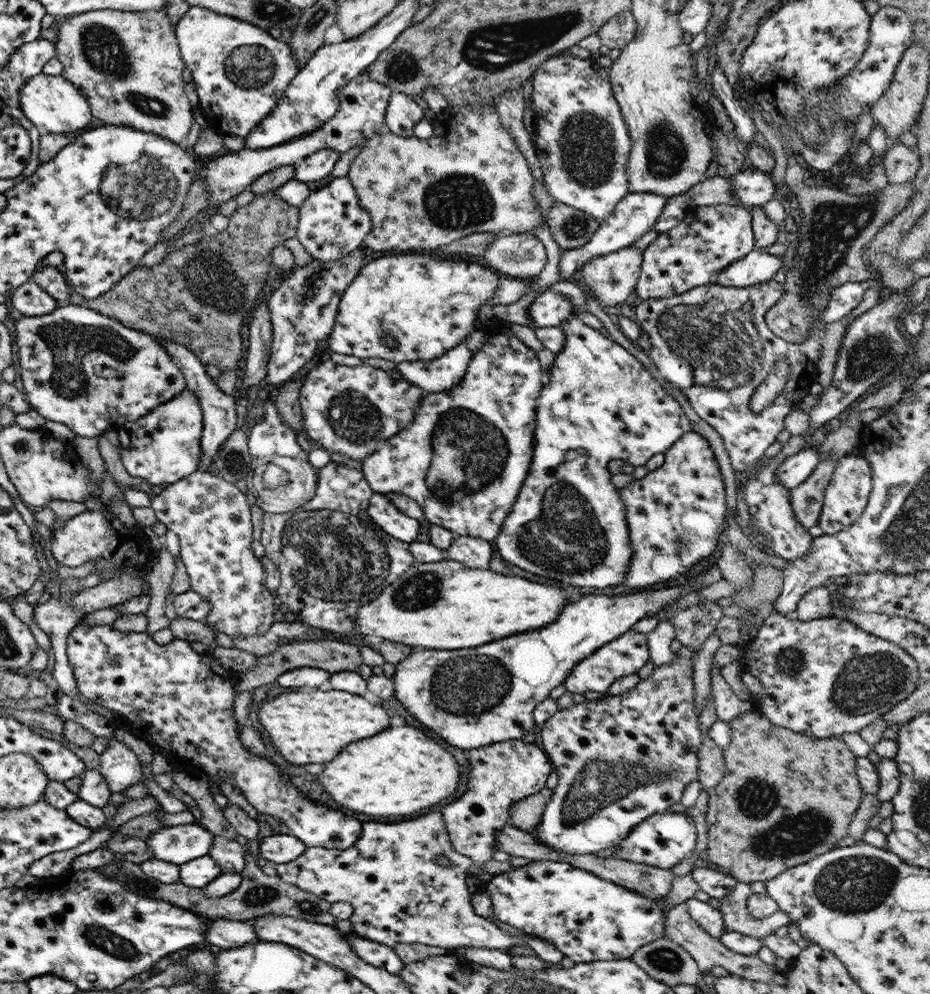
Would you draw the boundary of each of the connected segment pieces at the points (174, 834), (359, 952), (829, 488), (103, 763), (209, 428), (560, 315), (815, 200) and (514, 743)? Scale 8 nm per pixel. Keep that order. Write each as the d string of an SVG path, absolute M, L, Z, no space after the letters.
M195 823L159 827L144 842L150 858L181 865L208 854L213 834Z
M352 932L341 934L348 940L350 947L355 951L356 957L364 960L367 964L372 964L394 975L397 975L404 967L404 964L399 960L392 948L378 942L359 938Z
M849 454L838 459L824 490L817 526L825 535L838 533L841 529L851 526L865 508L871 489L872 472L864 458Z
M109 737L107 747L98 756L99 774L111 793L123 794L125 788L137 784L141 778L141 765L125 744Z
M167 339L156 341L166 350L175 366L179 368L185 379L185 390L194 393L194 397L199 402L202 410L202 431L200 434L200 457L198 458L197 471L203 472L211 464L213 456L222 442L235 431L237 416L234 411L235 398L218 390L215 380L211 379L206 373L200 360L183 345L174 343Z
M551 290L539 293L527 308L527 314L534 327L557 327L573 313L572 304L560 294Z
M797 164L787 166L785 172L785 185L789 186L793 193L797 206L801 214L801 220L797 228L797 248L793 256L793 264L787 268L782 283L781 298L772 304L772 307L764 314L764 321L767 328L781 340L792 344L801 344L808 337L810 324L814 318L827 306L830 295L829 290L837 288L846 282L869 281L871 275L865 269L864 249L866 243L875 236L875 233L887 222L890 221L898 212L901 212L913 196L913 179L907 183L890 184L878 192L870 195L843 194L837 190L815 186L805 186L797 178Z
M514 739L495 742L487 746L480 746L465 752L469 762L469 772L465 790L461 796L446 804L441 810L450 845L456 853L467 857L473 868L483 868L483 862L491 860L493 852L498 850L494 841L494 834L508 822L508 808L528 794L536 793L545 787L547 775L553 770L547 755L530 739Z

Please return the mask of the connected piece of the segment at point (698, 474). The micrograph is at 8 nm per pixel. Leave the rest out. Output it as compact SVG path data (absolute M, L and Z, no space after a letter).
M690 430L677 438L664 452L661 466L618 490L624 506L632 550L621 585L630 589L638 588L639 591L644 591L645 588L648 590L649 586L678 578L691 565L702 558L707 558L715 550L719 535L725 530L726 507L721 478L709 443L701 435Z

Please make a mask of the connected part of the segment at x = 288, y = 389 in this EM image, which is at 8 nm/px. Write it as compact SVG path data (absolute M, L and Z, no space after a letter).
M290 378L281 384L280 389L274 398L274 407L277 409L280 420L287 426L302 433L302 422L300 421L300 404L298 401L299 387L301 379Z

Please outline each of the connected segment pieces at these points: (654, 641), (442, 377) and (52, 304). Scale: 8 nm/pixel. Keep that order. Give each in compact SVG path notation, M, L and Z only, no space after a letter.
M659 620L657 626L649 633L645 633L645 645L649 650L649 661L653 668L665 666L673 661L673 652L669 649L671 641L675 639L673 624Z
M483 325L471 331L468 336L464 337L462 341L449 349L445 354L439 358L429 359L427 361L411 361L411 362L397 362L396 369L399 374L411 384L417 386L417 389L427 393L445 393L451 391L453 387L457 387L457 383L463 378L468 362L474 355L475 350L479 350L484 342L488 342L488 336L483 330Z
M28 280L21 286L10 290L10 308L15 308L22 316L36 317L51 312L59 306L54 298L51 298L40 286Z

